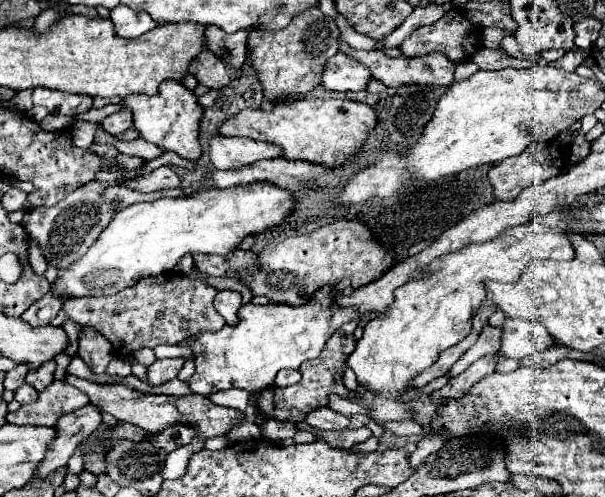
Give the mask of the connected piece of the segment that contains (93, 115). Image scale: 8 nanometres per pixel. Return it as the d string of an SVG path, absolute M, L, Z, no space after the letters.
M105 105L101 109L89 109L87 113L83 115L77 115L75 121L91 121L91 123L101 123L107 115L115 113L115 109L119 109L119 105Z

